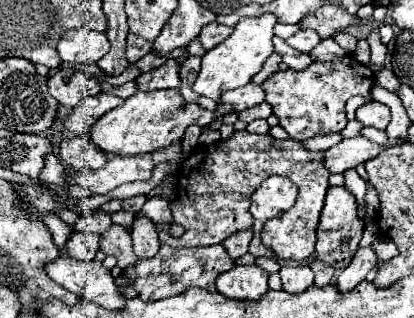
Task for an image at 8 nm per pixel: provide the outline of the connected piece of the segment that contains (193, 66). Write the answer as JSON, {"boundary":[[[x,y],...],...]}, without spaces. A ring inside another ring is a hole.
{"boundary":[[[189,56],[183,66],[181,66],[181,96],[187,100],[187,102],[197,102],[199,96],[191,90],[197,74],[199,74],[199,68],[201,68],[201,58],[199,56]]]}

